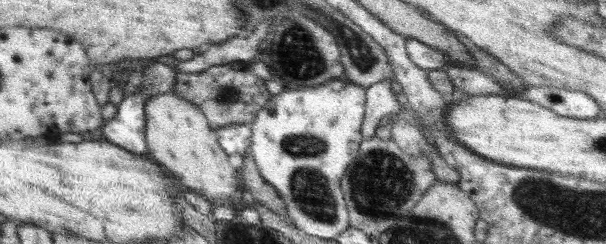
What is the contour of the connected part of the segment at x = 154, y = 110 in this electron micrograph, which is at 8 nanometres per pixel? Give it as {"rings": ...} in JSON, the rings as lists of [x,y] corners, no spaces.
{"rings":[[[168,91],[150,96],[145,101],[145,142],[147,151],[152,153],[154,161],[158,163],[175,180],[196,191],[200,196],[212,202],[228,203],[238,209],[238,199],[244,195],[245,188],[241,188],[242,181],[238,170],[228,162],[228,154],[220,147],[215,130],[207,122],[206,116],[188,100],[182,99],[175,91]]]}

